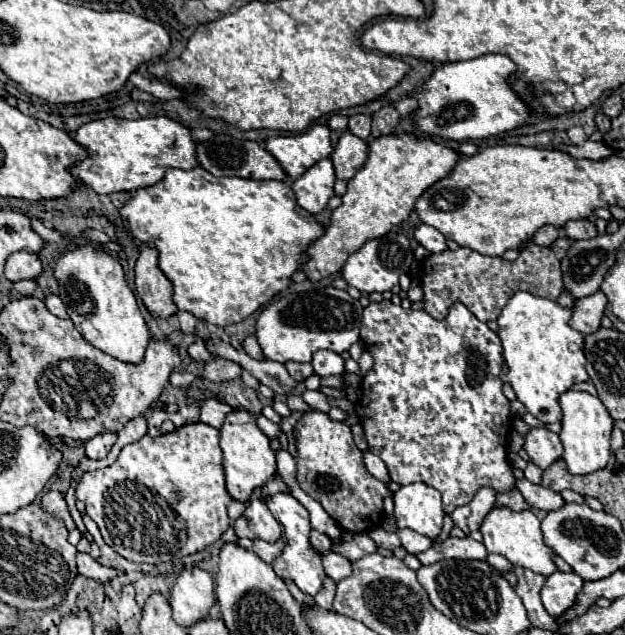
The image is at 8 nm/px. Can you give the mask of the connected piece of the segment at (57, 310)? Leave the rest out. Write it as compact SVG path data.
M49 294L49 296L45 298L45 306L47 306L47 310L49 310L51 314L55 314L55 316L59 316L59 318L69 318L63 300L61 300L59 296L55 296L55 294Z

